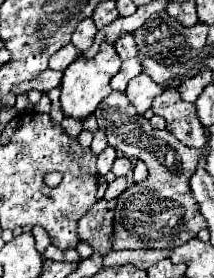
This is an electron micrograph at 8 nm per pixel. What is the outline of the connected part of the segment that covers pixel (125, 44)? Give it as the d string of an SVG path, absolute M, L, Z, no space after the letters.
M125 34L123 38L119 38L119 42L115 42L115 50L121 60L137 56L137 46L135 46L135 40L131 34Z

